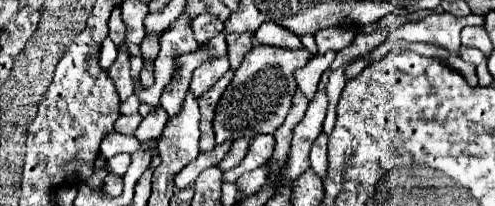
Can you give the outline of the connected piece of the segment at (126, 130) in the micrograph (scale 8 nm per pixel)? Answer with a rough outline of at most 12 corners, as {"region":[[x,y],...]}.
{"region":[[140,114],[120,116],[114,130],[132,136]]}

